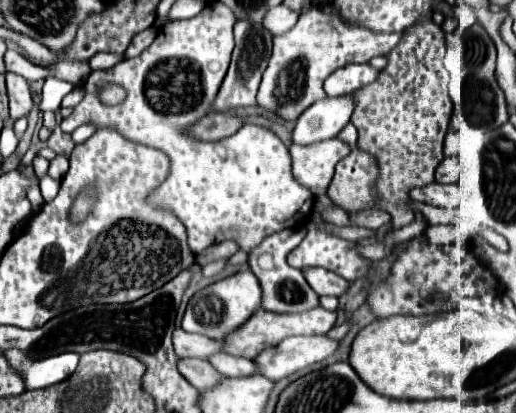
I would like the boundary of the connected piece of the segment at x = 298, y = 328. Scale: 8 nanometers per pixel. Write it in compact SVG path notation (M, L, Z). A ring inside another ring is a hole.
M314 308L302 314L276 314L276 312L268 312L268 310L258 310L244 326L240 326L238 330L234 330L226 340L226 352L232 356L242 356L248 360L254 360L254 356L258 356L258 352L280 344L284 338L288 336L296 336L296 334L326 334L332 326L336 324L336 312L324 310L324 308Z

